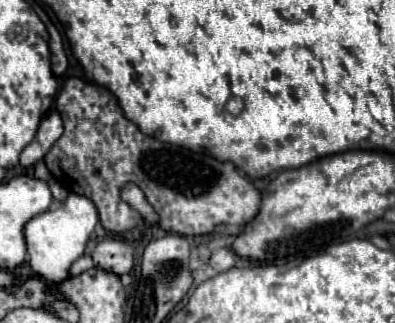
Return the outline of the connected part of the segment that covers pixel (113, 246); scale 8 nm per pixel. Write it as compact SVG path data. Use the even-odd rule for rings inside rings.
M107 239L95 245L91 257L95 267L113 271L115 275L123 275L123 273L129 273L133 267L133 245Z

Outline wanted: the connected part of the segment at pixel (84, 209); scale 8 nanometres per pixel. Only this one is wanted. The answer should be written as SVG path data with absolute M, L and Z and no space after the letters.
M73 193L57 209L49 209L29 219L29 223L25 225L25 243L33 273L45 281L65 281L69 277L67 271L71 263L83 255L87 239L93 233L97 221L99 215L93 201Z

